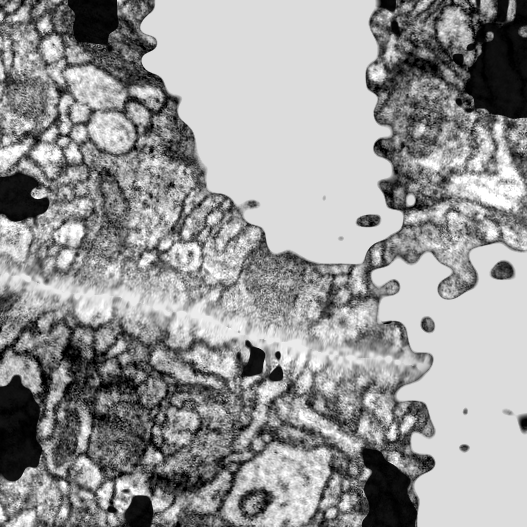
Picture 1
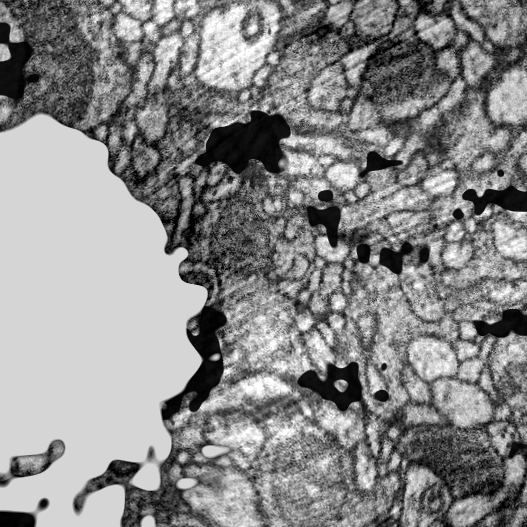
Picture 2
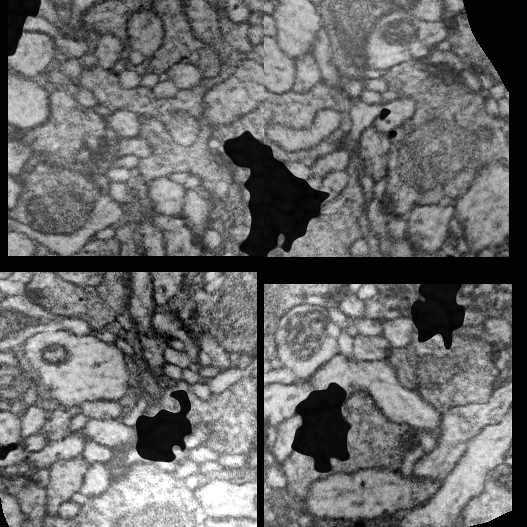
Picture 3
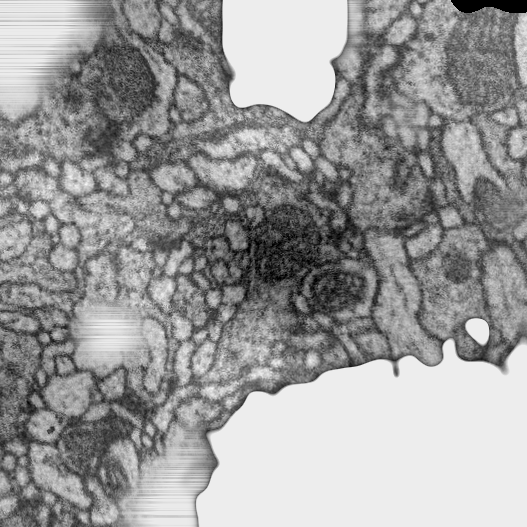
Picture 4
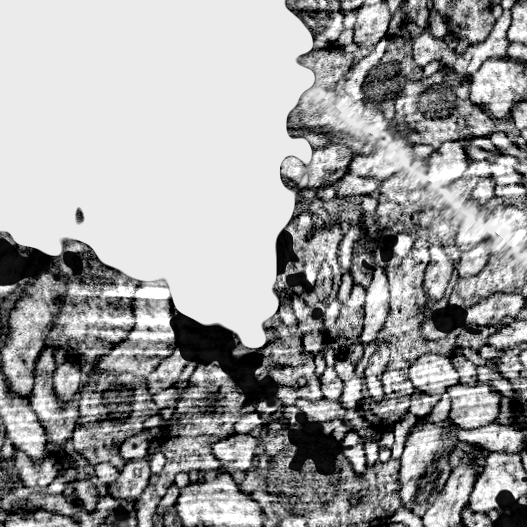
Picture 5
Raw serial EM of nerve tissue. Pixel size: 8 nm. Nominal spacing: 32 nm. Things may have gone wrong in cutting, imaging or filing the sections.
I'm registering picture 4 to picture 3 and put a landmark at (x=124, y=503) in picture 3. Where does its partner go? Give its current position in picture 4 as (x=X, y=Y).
(x=435, y=47)

